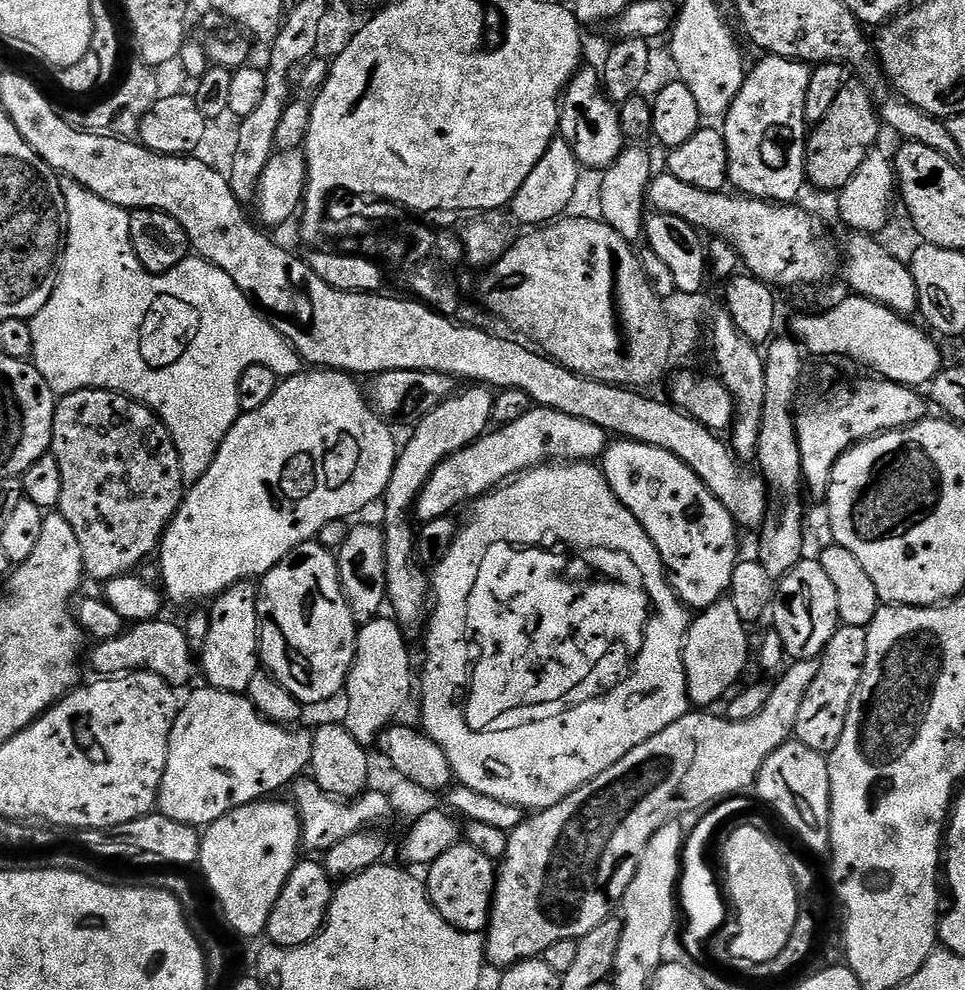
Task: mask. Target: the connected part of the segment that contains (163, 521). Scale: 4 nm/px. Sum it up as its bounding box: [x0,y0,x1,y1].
[50,389,186,582]

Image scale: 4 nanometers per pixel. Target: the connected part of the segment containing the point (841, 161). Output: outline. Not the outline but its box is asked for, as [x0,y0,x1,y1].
[806,86,882,193]

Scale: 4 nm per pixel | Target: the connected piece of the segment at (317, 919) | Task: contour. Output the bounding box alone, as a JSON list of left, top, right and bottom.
[267,859,334,948]

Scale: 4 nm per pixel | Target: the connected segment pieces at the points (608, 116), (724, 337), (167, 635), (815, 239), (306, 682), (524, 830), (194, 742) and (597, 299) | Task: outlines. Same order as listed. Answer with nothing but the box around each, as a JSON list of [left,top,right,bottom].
[[559,66,626,170],[712,310,766,461],[90,618,198,690],[646,170,842,288],[258,542,358,706],[484,659,819,970],[158,686,312,830],[479,218,673,390]]

